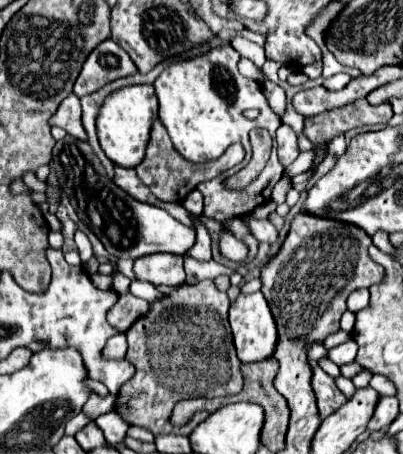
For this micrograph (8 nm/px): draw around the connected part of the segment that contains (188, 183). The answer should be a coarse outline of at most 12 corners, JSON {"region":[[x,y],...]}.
{"region":[[156,119],[140,181],[162,201],[182,203],[198,183],[244,161],[244,147],[202,165],[186,161]]}

